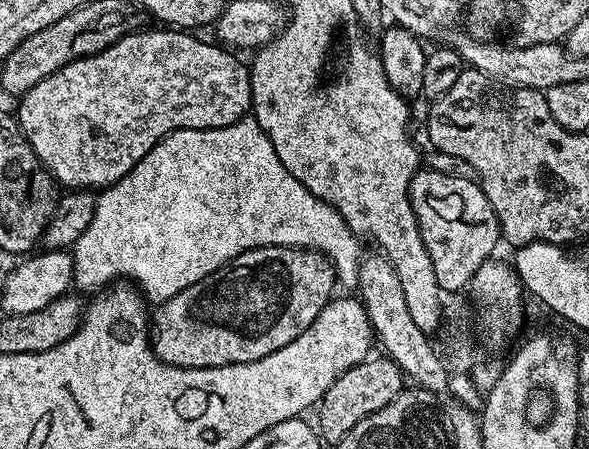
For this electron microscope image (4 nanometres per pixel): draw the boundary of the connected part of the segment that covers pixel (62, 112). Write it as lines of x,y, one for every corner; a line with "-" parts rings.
156,27
160,29
148,29
145,33
129,32
127,35
115,41
110,47
106,47
101,53
89,53
86,57
79,57
68,65
54,71
46,79
42,79
34,87
30,87
19,98
20,113
18,120
24,137
30,143
34,155
41,161
45,169
52,174
53,178
68,191
87,190
103,191
113,185
118,179
126,176
142,158
154,148
167,133
175,129
221,129
241,120
251,110
252,92
250,91
250,69
247,64
239,61
235,52
221,47
219,44
211,45
208,41
199,41
196,35
188,31
177,31
172,27

